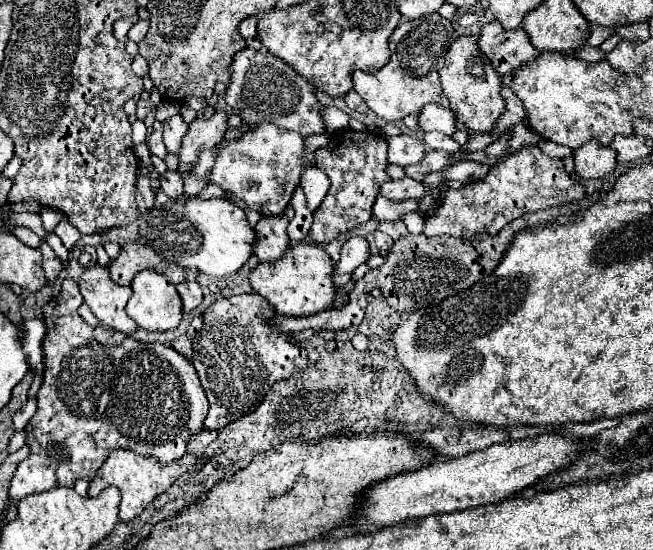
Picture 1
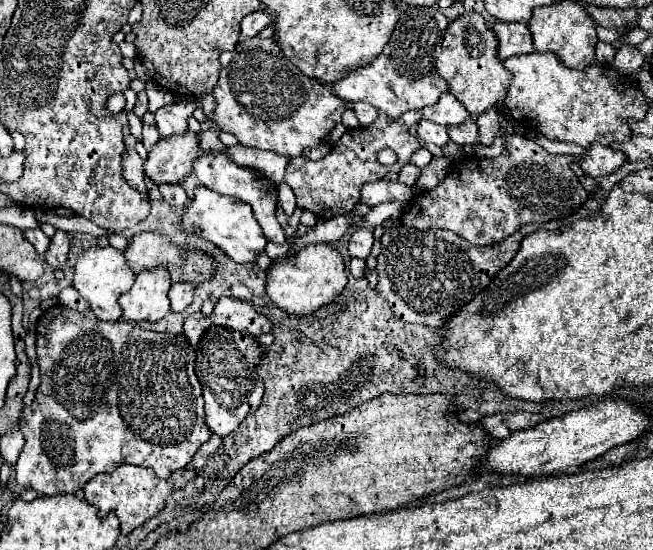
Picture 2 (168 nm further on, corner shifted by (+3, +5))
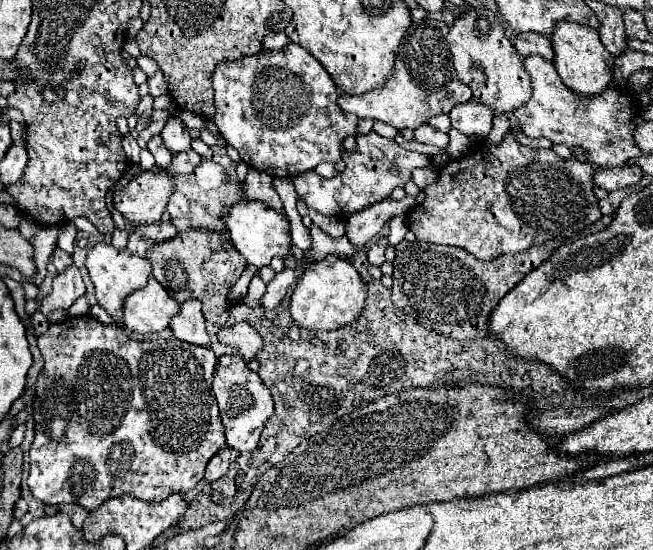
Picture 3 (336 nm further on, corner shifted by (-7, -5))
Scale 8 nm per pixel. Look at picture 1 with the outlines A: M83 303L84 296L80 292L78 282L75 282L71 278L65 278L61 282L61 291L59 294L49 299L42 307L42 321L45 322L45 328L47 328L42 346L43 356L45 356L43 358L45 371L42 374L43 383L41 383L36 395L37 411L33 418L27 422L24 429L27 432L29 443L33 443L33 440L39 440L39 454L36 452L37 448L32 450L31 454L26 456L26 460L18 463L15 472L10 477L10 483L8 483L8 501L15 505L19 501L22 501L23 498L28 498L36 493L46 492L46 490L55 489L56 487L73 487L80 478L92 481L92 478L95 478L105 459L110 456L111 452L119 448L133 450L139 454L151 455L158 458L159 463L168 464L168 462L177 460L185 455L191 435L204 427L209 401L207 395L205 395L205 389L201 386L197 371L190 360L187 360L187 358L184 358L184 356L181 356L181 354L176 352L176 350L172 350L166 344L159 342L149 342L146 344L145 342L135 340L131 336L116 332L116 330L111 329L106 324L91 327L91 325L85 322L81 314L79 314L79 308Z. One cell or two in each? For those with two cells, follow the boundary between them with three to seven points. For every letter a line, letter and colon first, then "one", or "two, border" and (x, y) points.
A: one

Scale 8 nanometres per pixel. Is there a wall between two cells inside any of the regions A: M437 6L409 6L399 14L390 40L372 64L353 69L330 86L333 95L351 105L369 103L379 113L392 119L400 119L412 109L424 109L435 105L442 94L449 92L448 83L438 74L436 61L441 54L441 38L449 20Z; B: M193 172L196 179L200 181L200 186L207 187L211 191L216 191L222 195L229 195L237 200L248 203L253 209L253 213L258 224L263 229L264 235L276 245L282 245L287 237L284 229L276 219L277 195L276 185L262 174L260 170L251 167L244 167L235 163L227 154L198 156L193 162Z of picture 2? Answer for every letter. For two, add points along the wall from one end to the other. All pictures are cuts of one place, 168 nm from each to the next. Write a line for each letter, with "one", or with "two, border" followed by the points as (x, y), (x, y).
A: one
B: one

